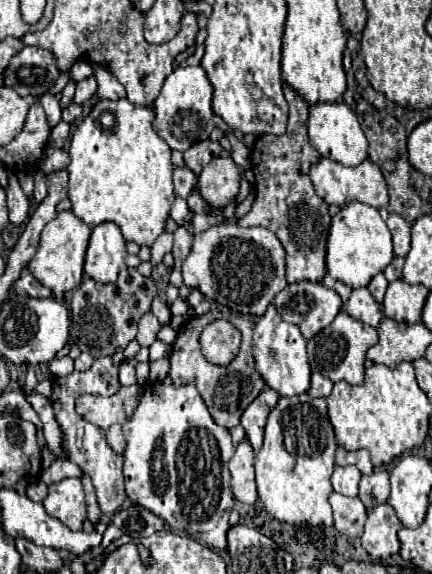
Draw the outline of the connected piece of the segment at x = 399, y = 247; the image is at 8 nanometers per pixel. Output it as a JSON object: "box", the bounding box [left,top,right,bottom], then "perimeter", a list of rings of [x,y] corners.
{"box":[386,213,410,257],"perimeter":[[[390,213],[386,223],[388,223],[388,229],[392,233],[394,253],[406,257],[406,253],[410,251],[410,223],[406,223],[398,213]]]}

